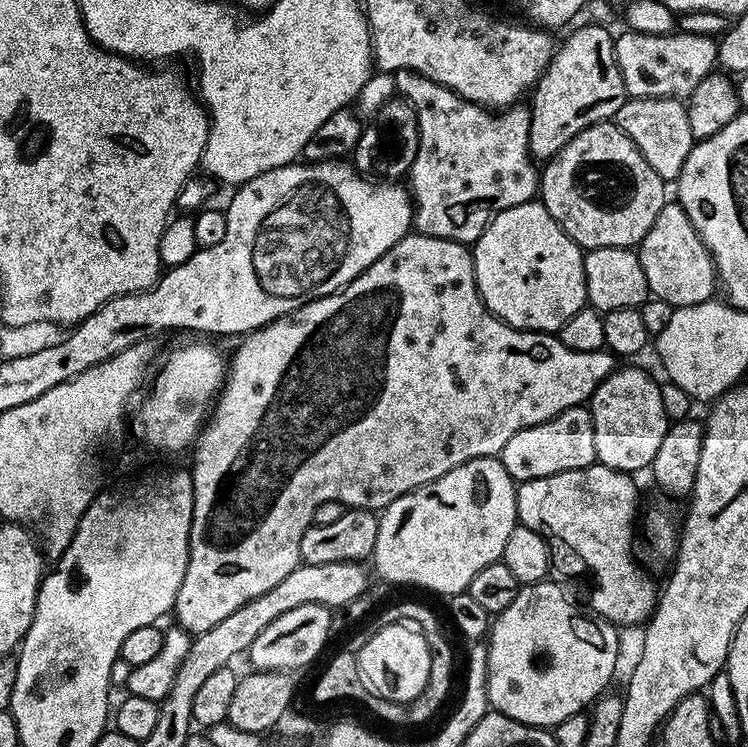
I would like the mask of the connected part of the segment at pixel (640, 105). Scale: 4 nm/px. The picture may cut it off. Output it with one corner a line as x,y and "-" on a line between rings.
633,96
625,99
624,105
616,111
614,123
624,131
626,138
630,138
630,142
634,142
634,146
638,146
642,158
650,162
650,170
654,170
654,174
661,176
665,182
675,182
680,177
694,143
683,99

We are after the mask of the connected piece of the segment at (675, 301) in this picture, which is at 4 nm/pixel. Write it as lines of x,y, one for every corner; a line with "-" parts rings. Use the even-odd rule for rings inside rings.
678,202
665,203
654,218
654,226
638,245
642,270
646,270
649,293
664,300
673,308
685,308
713,299
718,288
716,266
708,247
702,242
700,231
690,222
686,210

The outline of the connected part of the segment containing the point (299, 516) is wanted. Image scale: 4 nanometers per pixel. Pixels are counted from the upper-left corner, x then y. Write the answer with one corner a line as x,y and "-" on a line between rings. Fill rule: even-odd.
409,234
401,238
389,252
382,254
382,258
375,260
361,276
354,278
345,288
340,289
338,292
332,292
329,296
312,300
309,304
304,304
300,308
295,308
290,314
279,316
265,328
256,328
253,332
247,333
240,342
241,344
236,348
236,353
230,356
230,363
226,368
224,386
220,389
214,401
214,407
204,427
200,429
200,434
197,436
194,445
194,451
191,453
191,455
193,454
190,471
192,474
192,485
194,486
194,510
192,511
192,521
190,522
190,546
188,547
188,561
186,562
186,578
182,578
182,586
178,586
174,609
175,623
189,634
205,632
210,630
210,626
218,626
218,622
222,622
222,618
230,618
230,614
234,614
234,610
246,606
251,600
258,599
262,594
266,594
266,590
274,590
274,586
278,586
278,582
282,582
282,578
286,578
286,574
290,574
290,570
300,567
302,563
300,558
302,534
306,534
306,530
312,527
314,510
318,510
318,506
322,506
322,502
338,502
353,508
383,510
390,506
390,502
402,498
402,494
413,492
424,484
429,484
438,478
442,478
442,474
454,470
454,466
462,466
462,462
470,462
474,458
486,458
487,456
499,457
502,446
506,446
506,442
510,442
510,438
514,438
514,434
518,434
518,430
526,430
530,426
538,426
566,410
581,407
585,402
591,401
594,390
598,390
598,386
614,371
618,364
617,357
607,350
575,352
566,346
562,346
559,335
546,332
525,332
522,328
511,328
504,320
499,320
482,302
480,292
476,289
476,275
474,274
469,245
460,244
457,240
421,236
419,234

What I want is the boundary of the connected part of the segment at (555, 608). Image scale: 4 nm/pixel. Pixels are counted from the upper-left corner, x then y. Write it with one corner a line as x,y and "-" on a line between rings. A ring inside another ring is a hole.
548,583
523,585
514,602
506,610
495,613
486,637
489,705
503,716
542,729
560,724
576,712
584,712
607,689
604,687
616,672
621,635
617,625
608,620
583,616
564,597
559,583

